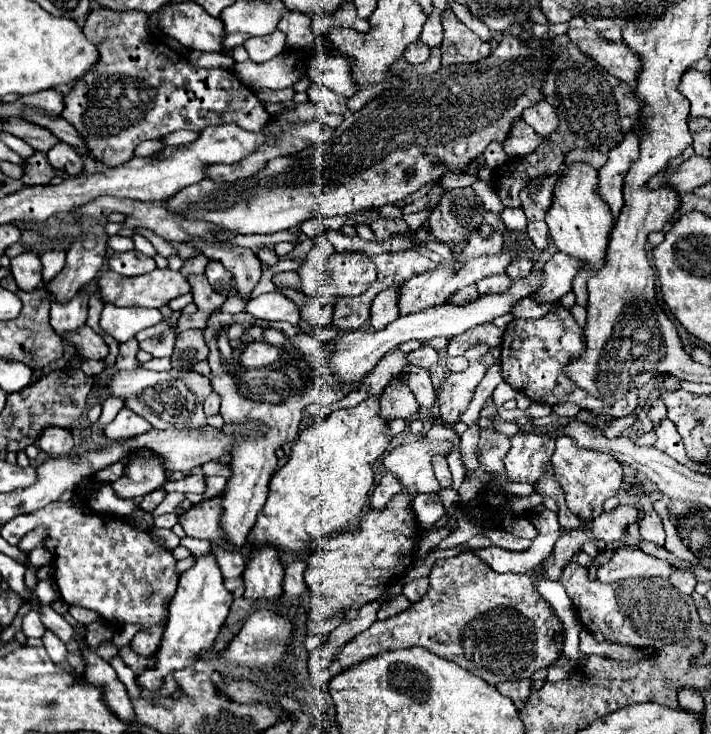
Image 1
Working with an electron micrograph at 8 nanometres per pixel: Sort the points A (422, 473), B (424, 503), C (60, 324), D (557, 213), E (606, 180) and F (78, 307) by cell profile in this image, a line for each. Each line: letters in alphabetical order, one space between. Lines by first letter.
A
B
C F
D
E

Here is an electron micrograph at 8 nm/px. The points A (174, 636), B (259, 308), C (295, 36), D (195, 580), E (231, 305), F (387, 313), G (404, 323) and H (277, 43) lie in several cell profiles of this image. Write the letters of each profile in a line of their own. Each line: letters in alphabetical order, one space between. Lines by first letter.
A D
B
C
E
F
G
H

